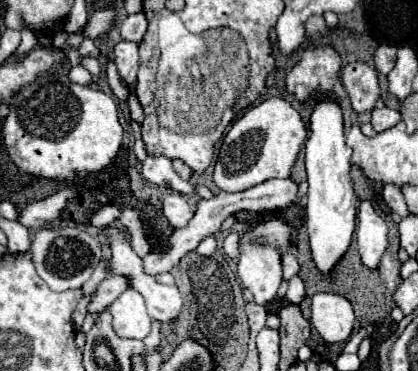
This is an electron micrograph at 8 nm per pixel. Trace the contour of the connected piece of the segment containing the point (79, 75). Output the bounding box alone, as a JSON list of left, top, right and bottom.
[68,65,94,85]

